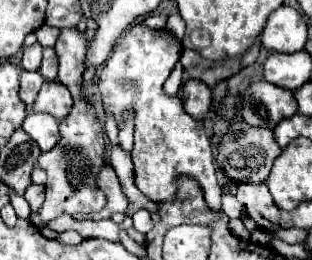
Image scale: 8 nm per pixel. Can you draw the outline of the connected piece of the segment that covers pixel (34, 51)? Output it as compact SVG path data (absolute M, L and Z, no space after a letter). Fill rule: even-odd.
M36 42L28 48L24 48L24 54L22 54L22 68L26 70L38 70L40 68L40 62L42 62L42 46Z

